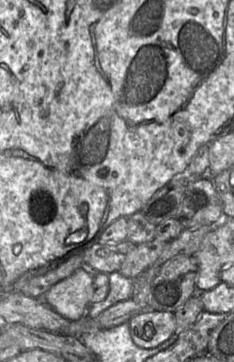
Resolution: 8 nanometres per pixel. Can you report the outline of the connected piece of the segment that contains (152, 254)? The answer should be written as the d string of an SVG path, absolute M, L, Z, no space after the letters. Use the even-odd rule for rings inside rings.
M155 238L136 245L128 253L118 272L127 278L135 279L156 262L166 243Z

